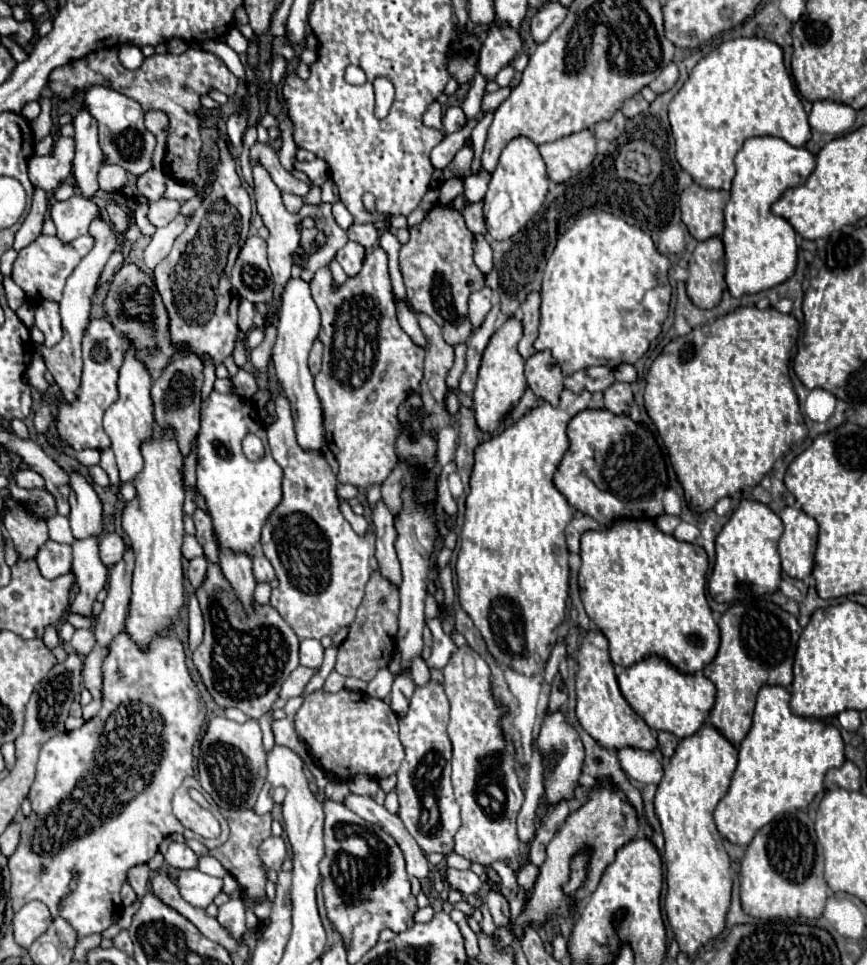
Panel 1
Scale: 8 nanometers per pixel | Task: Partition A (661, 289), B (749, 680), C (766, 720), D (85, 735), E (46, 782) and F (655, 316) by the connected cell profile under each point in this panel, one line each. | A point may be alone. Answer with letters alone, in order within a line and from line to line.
A F
B
C
D E

